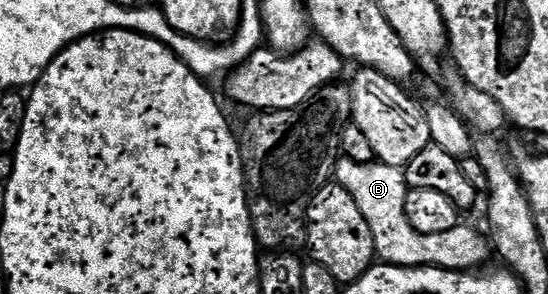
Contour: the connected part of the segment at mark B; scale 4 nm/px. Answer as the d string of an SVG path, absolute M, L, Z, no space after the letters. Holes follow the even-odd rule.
M341 156L334 165L334 181L353 196L359 211L366 219L373 235L375 256L389 265L405 265L408 269L419 269L432 265L435 269L459 269L476 271L485 264L490 253L490 241L467 223L455 225L450 231L438 235L422 235L410 227L406 219L404 199L409 188L404 181L404 170L395 169L393 165L383 165L381 161L354 163L350 158ZM340 160L340 162L339 162ZM481 264L481 265L480 265ZM480 265L480 266L479 266Z

